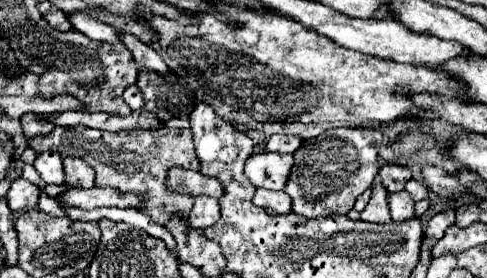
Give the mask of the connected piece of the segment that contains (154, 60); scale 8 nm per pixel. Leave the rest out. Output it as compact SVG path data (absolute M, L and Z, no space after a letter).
M122 33L122 43L130 49L130 53L134 55L136 63L140 63L140 67L146 67L146 69L152 69L152 71L158 71L158 73L168 73L168 67L164 65L164 61L156 55L156 51L150 47L150 45L144 45L142 41L138 41L138 37L130 35L130 33Z

